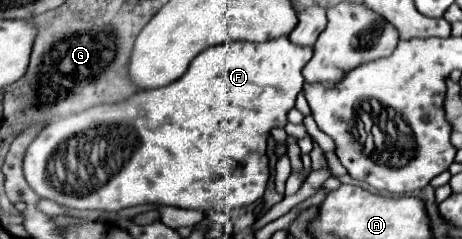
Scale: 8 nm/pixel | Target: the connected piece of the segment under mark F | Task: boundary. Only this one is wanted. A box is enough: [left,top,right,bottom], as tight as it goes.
[24,36,312,212]

